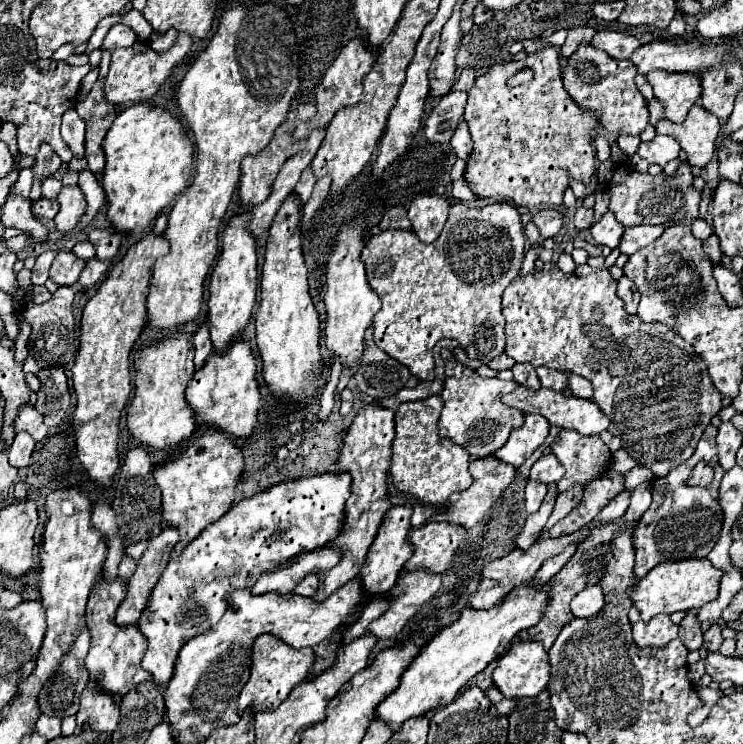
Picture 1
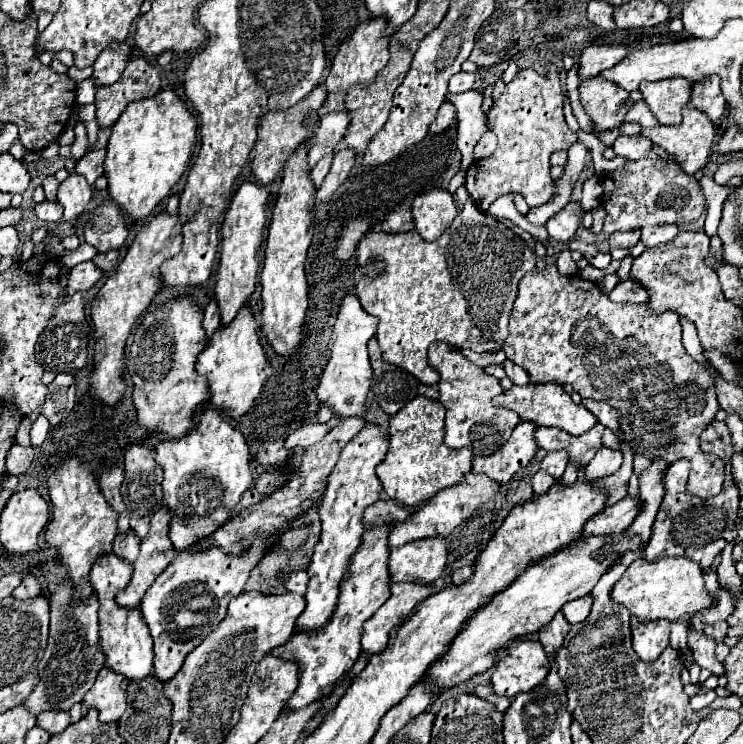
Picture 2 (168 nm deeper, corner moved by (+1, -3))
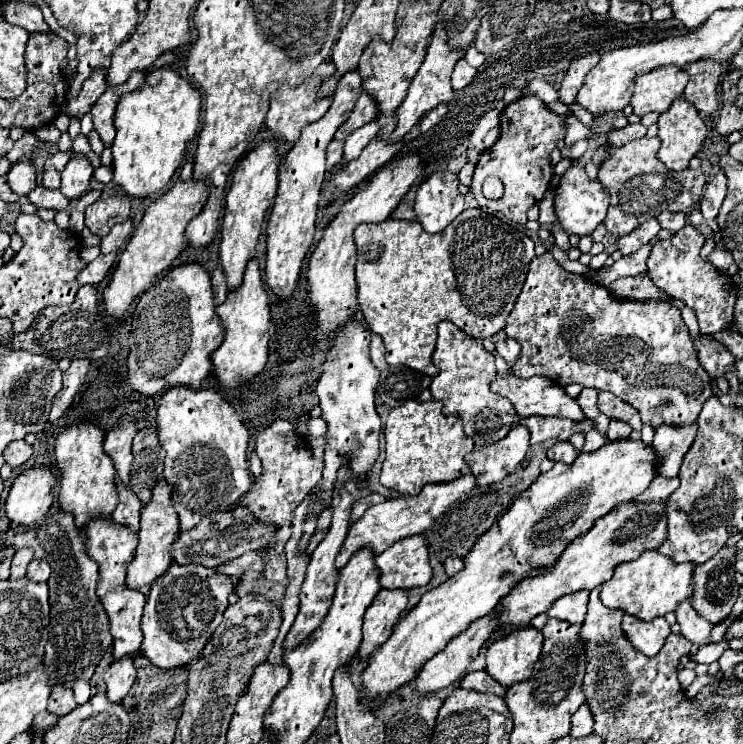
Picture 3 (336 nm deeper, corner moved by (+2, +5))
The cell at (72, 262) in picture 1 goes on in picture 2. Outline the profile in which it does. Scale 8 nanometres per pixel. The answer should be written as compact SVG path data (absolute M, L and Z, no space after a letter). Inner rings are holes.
M93 261L79 263L79 265L75 265L69 271L69 277L67 277L67 293L73 295L77 291L85 291L85 289L93 287L101 277L103 277L103 271L99 271L93 265Z

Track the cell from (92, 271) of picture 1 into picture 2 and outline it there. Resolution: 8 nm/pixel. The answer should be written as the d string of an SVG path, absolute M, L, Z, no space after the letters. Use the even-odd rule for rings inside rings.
M107 251L107 253L97 253L93 257L93 263L103 271L103 273L109 273L117 267L117 261L119 261L119 251Z

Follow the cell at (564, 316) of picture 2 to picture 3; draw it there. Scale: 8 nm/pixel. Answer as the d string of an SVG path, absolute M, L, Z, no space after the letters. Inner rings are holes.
M550 251L532 259L526 283L506 319L504 331L522 345L516 363L508 363L516 377L540 375L560 383L562 387L580 383L584 387L596 387L600 391L614 393L622 401L636 407L642 415L642 421L654 427L662 423L694 423L704 401L714 395L710 387L710 375L704 371L704 367L700 367L688 327L674 305L658 301L620 301L612 297L606 287L590 283L584 275L574 275L562 269Z

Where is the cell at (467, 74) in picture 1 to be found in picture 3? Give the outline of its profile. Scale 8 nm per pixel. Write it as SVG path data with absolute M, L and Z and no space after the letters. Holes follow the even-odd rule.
M460 59L460 61L456 63L456 67L454 67L454 73L452 73L452 87L454 87L456 91L458 91L458 89L464 89L466 85L472 83L472 79L474 79L476 73L478 73L478 71L476 71L474 67L470 67L466 59Z

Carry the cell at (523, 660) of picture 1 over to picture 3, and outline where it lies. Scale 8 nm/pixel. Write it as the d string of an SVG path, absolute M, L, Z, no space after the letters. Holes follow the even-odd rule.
M534 627L514 629L486 651L486 671L502 687L526 681L542 651L542 633Z

